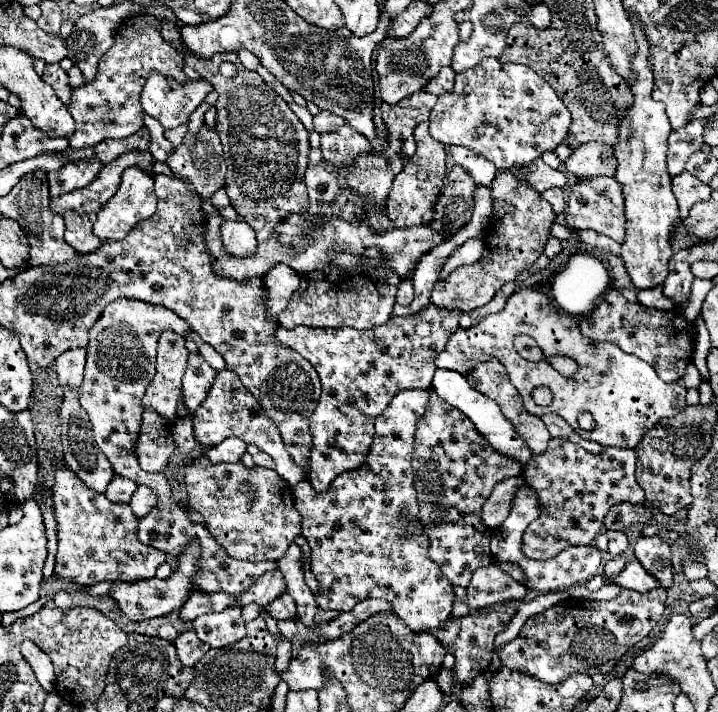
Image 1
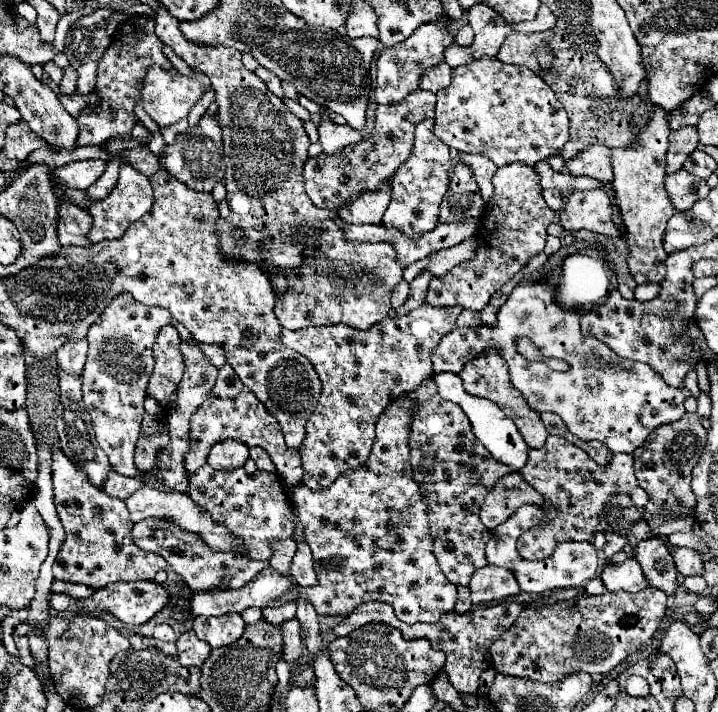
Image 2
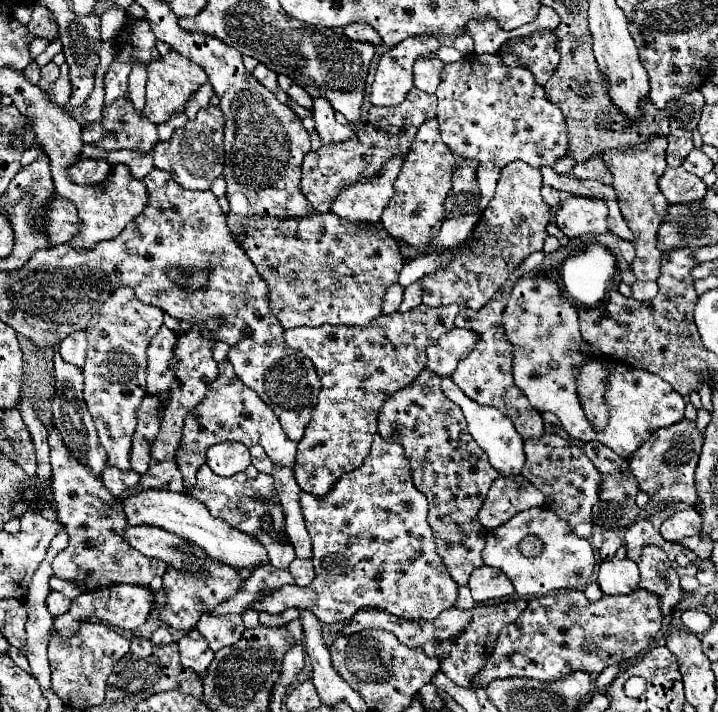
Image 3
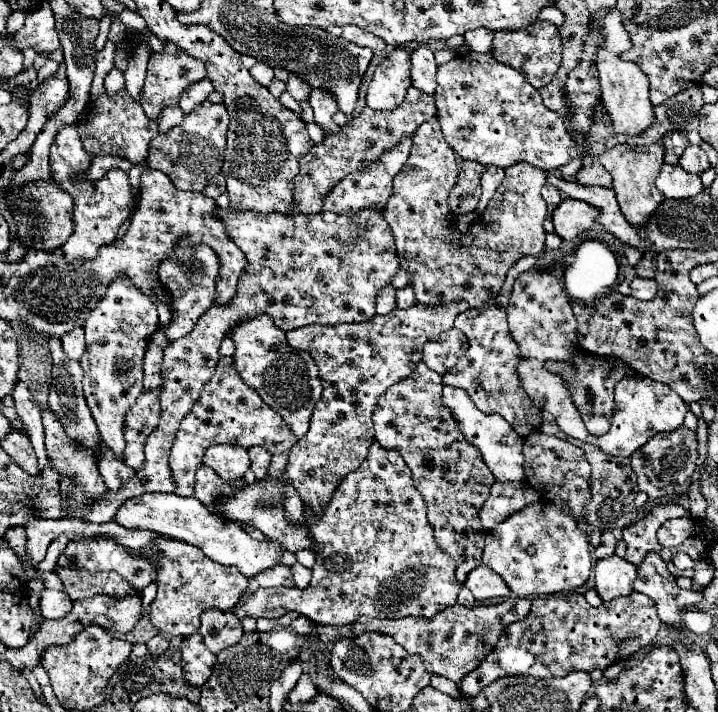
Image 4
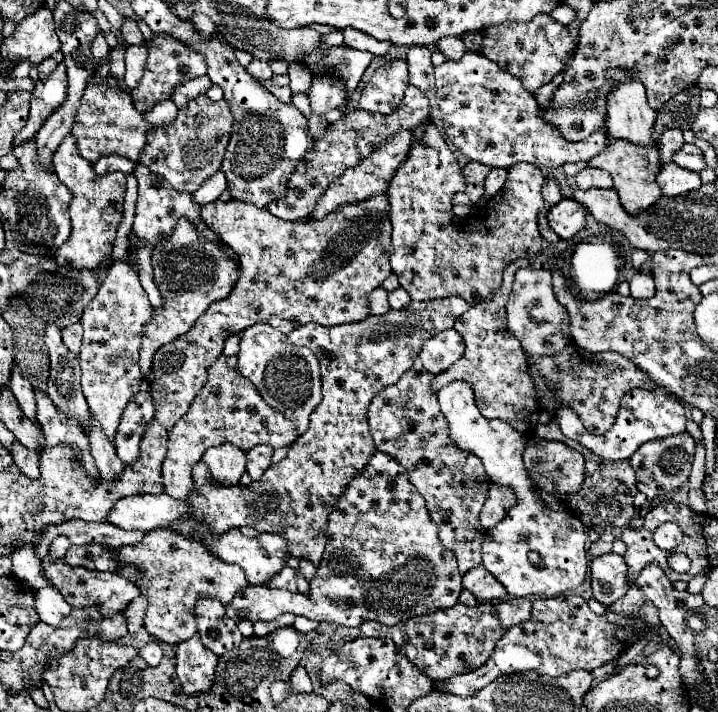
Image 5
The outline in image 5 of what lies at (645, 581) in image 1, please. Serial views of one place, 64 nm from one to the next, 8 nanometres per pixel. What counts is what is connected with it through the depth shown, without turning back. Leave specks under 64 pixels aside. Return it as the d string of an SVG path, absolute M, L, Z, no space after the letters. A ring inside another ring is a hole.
M610 552L598 558L590 560L590 582L592 582L592 594L594 598L610 606L618 598L622 598L628 592L626 584L626 562L622 556Z

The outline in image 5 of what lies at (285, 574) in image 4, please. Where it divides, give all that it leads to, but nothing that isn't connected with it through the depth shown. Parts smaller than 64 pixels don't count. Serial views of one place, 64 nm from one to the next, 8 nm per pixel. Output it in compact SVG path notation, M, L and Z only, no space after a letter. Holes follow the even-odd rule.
M284 566L280 570L280 574L276 574L270 582L268 582L270 588L284 588L284 590L290 590L290 592L298 592L296 590L296 570L290 568L290 566Z

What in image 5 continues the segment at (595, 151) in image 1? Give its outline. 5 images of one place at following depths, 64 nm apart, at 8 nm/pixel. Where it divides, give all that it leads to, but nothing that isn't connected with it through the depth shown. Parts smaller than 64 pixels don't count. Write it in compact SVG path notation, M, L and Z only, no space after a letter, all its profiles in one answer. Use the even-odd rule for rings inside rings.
M584 168L576 176L576 186L580 190L590 190L590 188L612 188L612 176L600 168Z

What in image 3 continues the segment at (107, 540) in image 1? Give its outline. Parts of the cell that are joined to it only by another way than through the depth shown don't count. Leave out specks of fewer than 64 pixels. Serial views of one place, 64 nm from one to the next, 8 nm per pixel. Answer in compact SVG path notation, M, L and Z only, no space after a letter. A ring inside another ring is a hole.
M56 428L48 430L48 446L56 512L70 536L68 546L52 562L54 576L82 582L90 590L116 582L148 586L154 576L162 576L166 572L166 564L162 560L148 558L122 540L122 530L128 526L122 504L118 504L108 488L104 488L100 476L96 476L86 464L82 464L68 452Z

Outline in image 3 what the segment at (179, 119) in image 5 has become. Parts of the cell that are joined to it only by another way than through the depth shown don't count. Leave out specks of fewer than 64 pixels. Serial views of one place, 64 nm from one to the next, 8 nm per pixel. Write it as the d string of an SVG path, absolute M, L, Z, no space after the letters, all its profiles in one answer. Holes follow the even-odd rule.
M218 106L202 108L196 114L196 120L188 120L186 126L174 130L168 142L158 140L152 148L152 164L154 168L166 170L176 184L186 190L208 190L210 184L224 170L224 114Z

